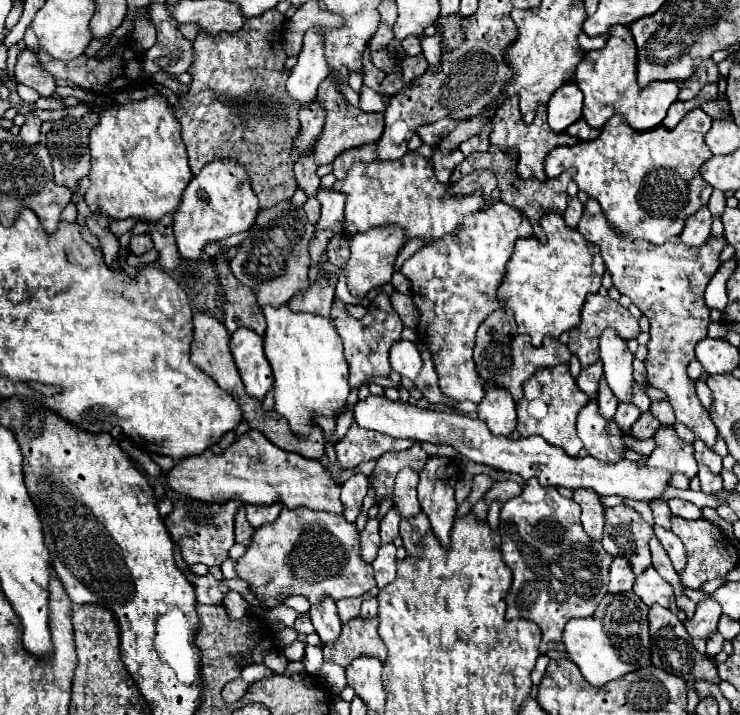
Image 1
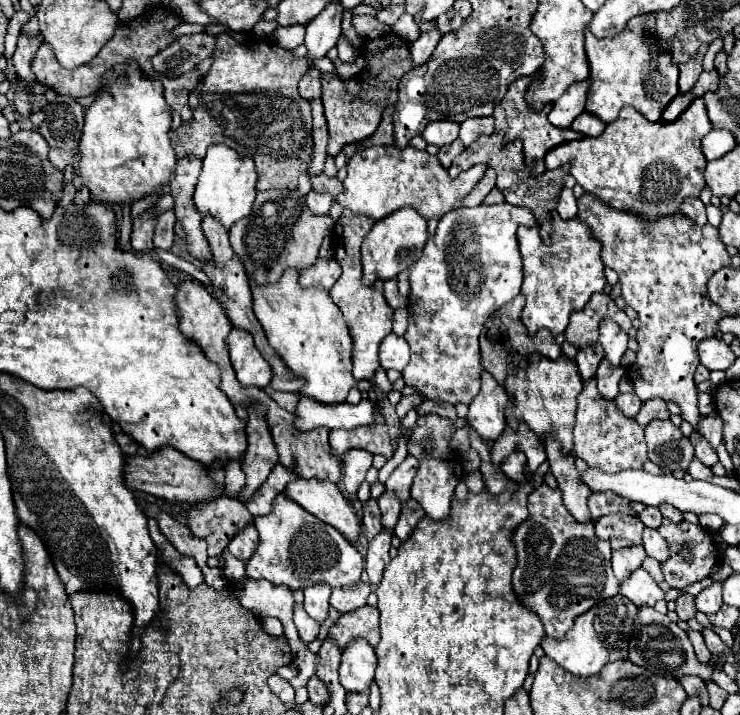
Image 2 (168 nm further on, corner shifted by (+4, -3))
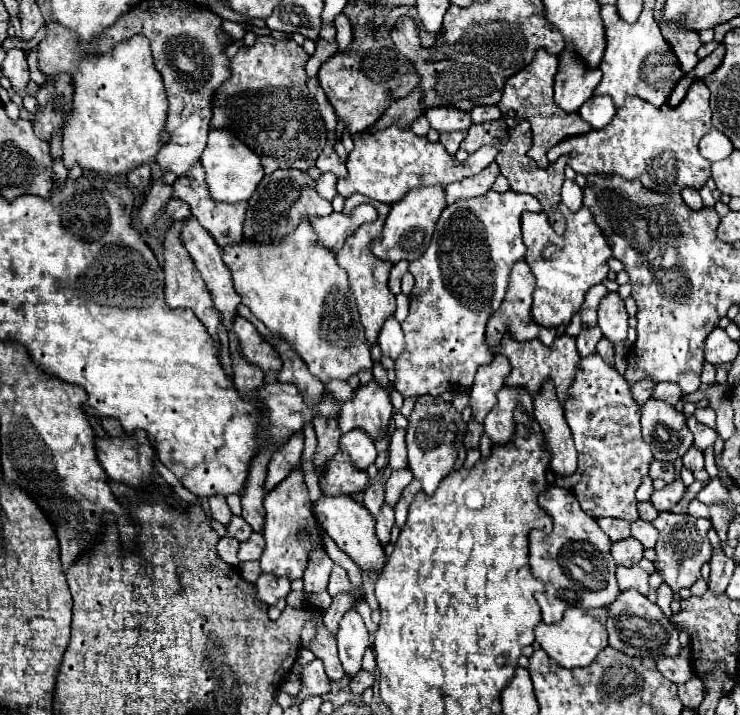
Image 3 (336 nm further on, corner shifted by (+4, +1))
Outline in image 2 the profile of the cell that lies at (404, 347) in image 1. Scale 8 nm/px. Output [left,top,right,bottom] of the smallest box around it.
[380,334,410,370]

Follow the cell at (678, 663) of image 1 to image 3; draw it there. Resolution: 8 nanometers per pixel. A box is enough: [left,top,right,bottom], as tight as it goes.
[606,590,680,658]

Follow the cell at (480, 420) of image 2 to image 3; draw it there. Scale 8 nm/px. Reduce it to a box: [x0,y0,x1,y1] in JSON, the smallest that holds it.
[470,354,510,422]

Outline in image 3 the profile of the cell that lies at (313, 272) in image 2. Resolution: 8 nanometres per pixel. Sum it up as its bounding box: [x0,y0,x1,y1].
[310,204,378,254]

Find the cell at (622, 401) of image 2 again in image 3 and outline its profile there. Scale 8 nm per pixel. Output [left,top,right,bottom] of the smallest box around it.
[632,380,654,406]

